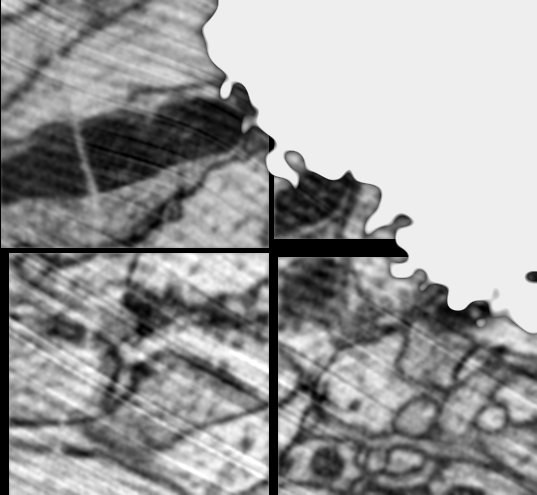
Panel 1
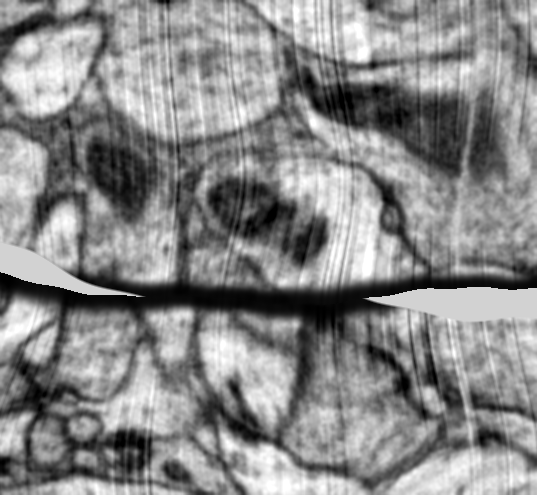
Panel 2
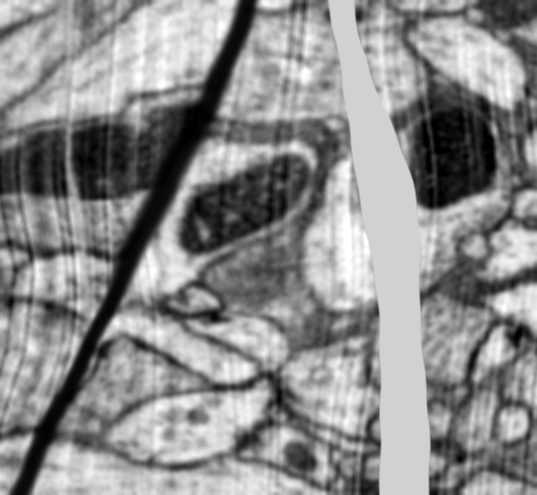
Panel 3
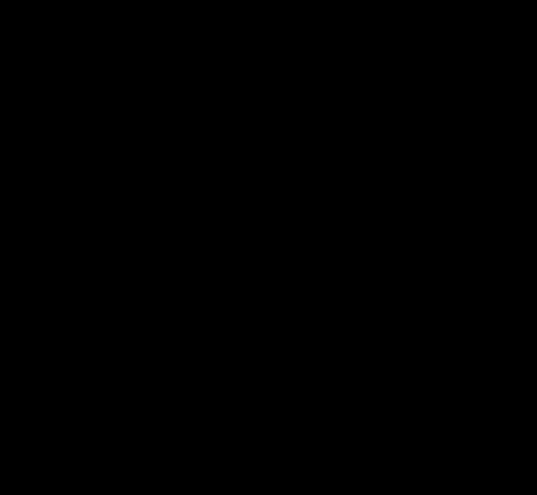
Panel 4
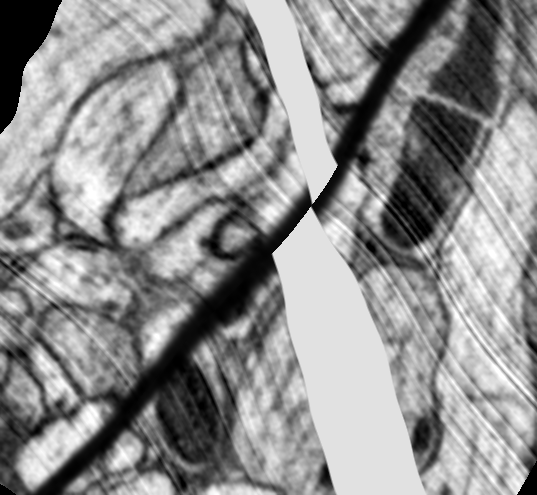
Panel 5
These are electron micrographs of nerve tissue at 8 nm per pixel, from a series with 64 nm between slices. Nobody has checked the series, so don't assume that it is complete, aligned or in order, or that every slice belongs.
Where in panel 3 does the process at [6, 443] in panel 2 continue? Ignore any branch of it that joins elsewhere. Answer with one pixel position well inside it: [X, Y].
[514, 424]

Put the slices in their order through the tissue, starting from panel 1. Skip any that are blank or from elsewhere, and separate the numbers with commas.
1, 3, 5, 2

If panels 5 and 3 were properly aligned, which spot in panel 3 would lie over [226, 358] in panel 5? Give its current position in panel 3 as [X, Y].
[333, 155]

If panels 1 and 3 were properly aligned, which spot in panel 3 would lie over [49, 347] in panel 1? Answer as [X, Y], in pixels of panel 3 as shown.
[55, 339]

